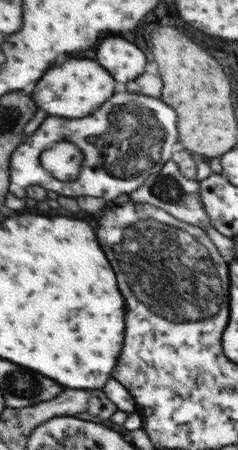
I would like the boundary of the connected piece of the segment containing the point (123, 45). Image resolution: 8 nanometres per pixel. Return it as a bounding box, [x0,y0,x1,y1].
[98,37,146,83]

